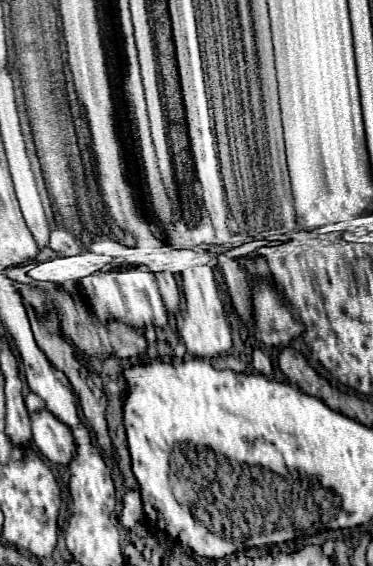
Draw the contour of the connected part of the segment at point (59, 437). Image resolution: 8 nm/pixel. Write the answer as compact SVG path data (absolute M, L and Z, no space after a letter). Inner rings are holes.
M48 410L30 412L32 436L36 448L54 464L68 464L74 456L74 440L68 432L68 426L60 424L56 416Z

